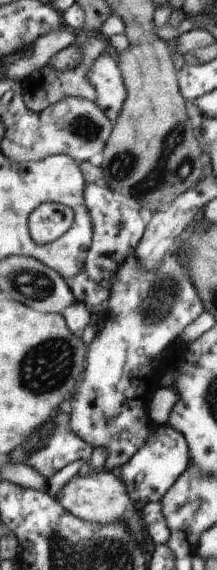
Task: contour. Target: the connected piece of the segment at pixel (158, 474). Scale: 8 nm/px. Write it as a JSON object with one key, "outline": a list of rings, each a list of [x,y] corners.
{"outline":[[[153,425],[145,445],[121,466],[119,474],[127,493],[132,494],[133,502],[143,505],[148,502],[159,502],[185,473],[189,464],[192,464],[192,457],[183,434],[168,425]]]}

